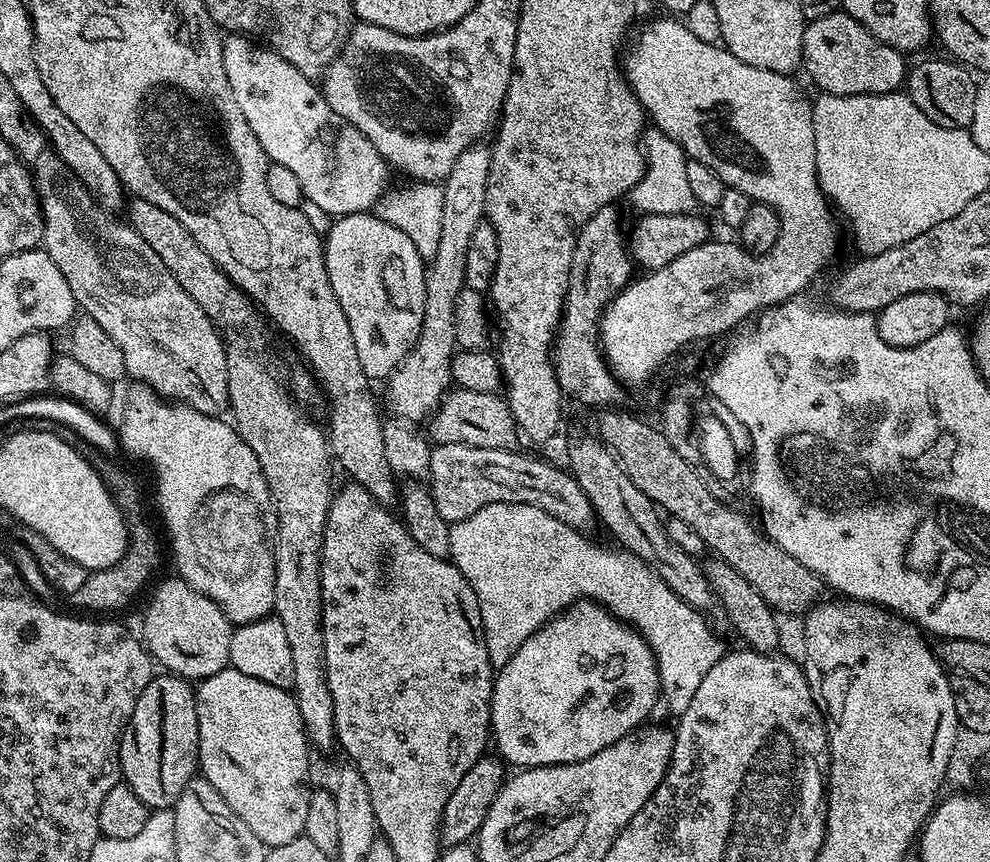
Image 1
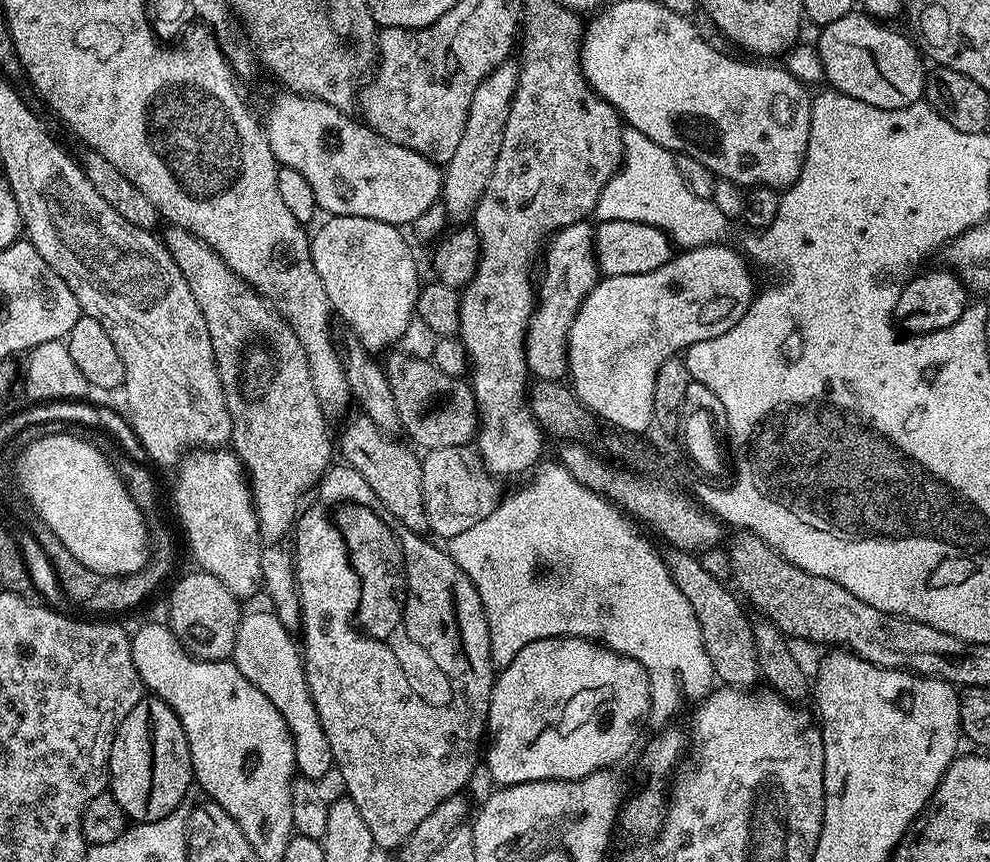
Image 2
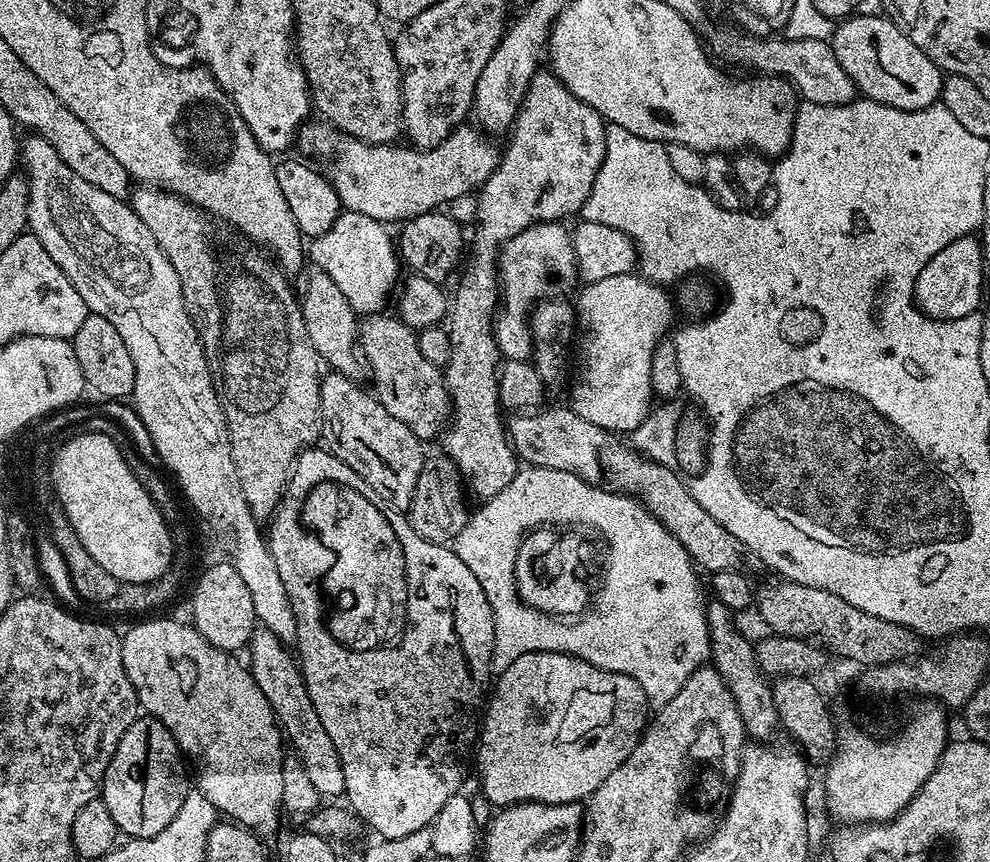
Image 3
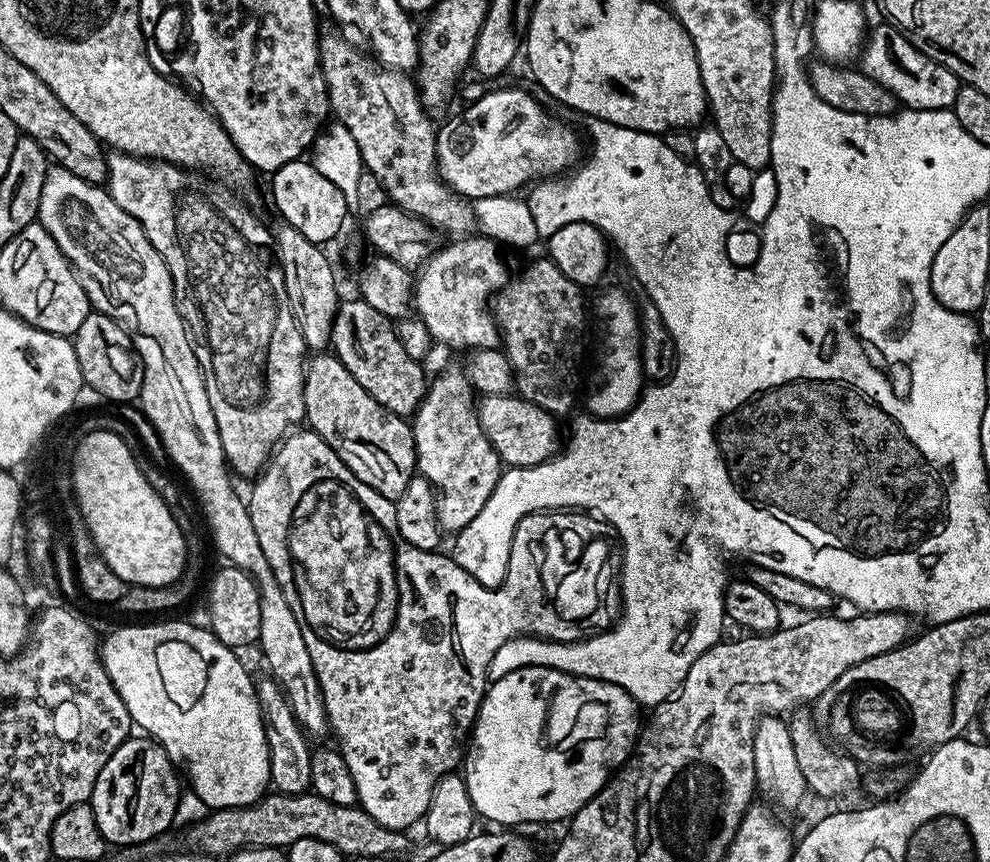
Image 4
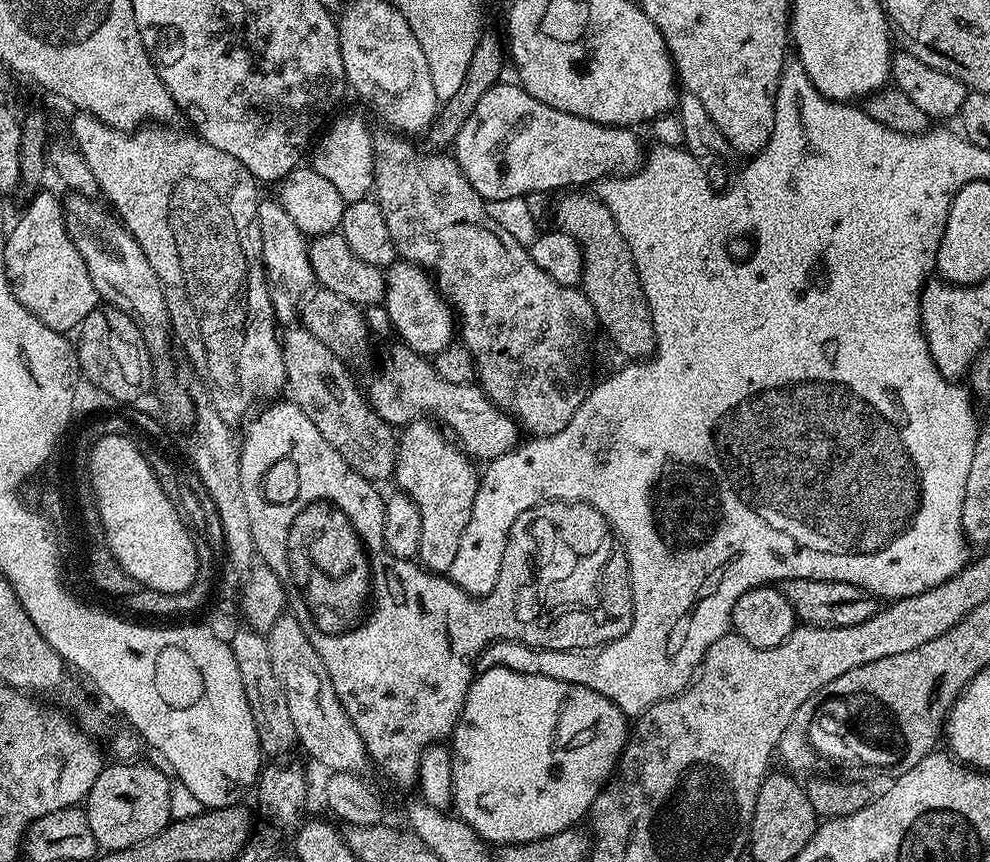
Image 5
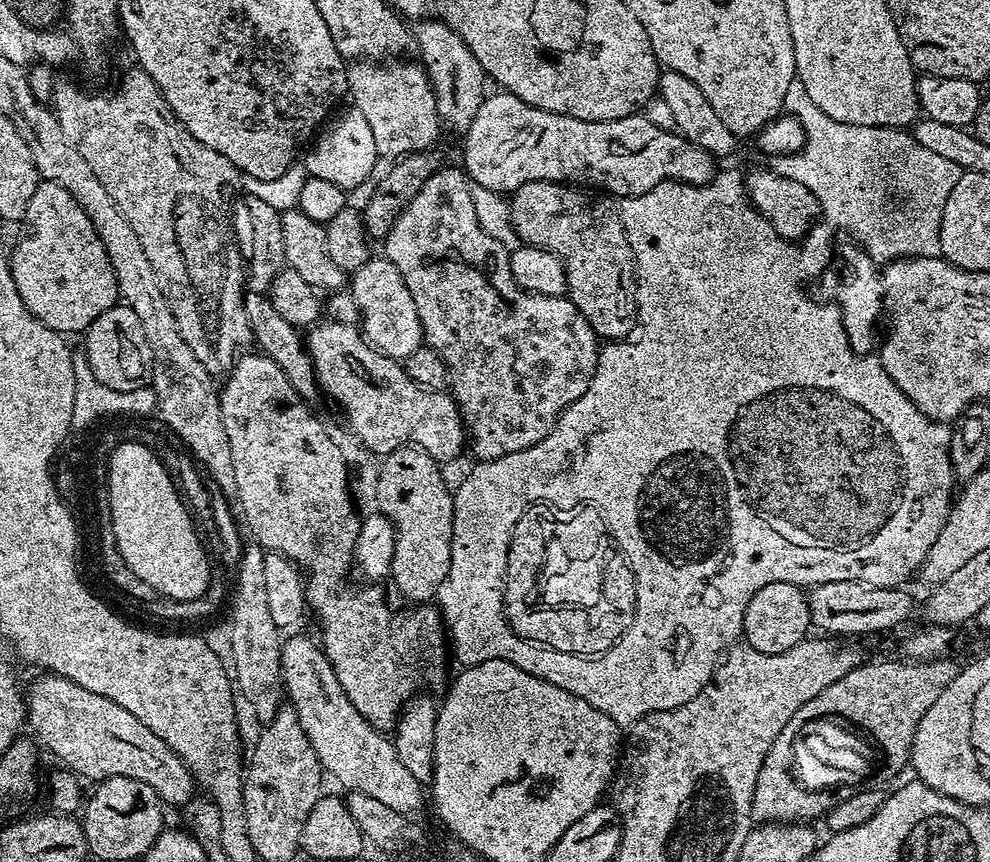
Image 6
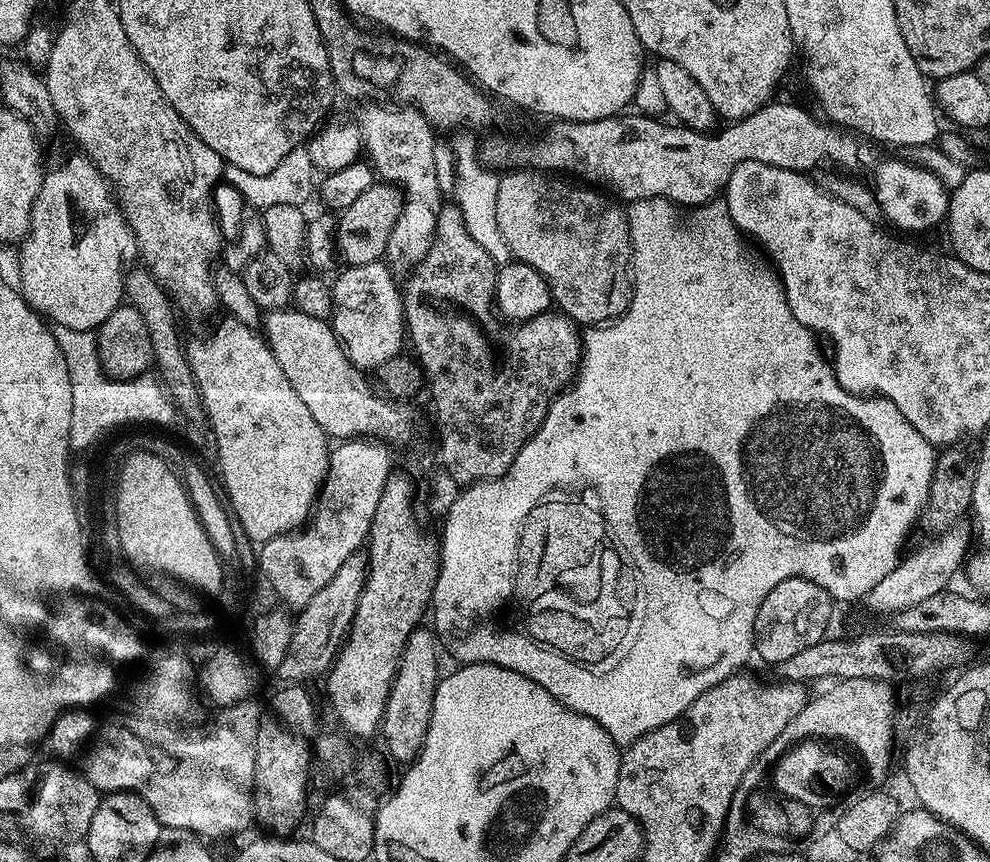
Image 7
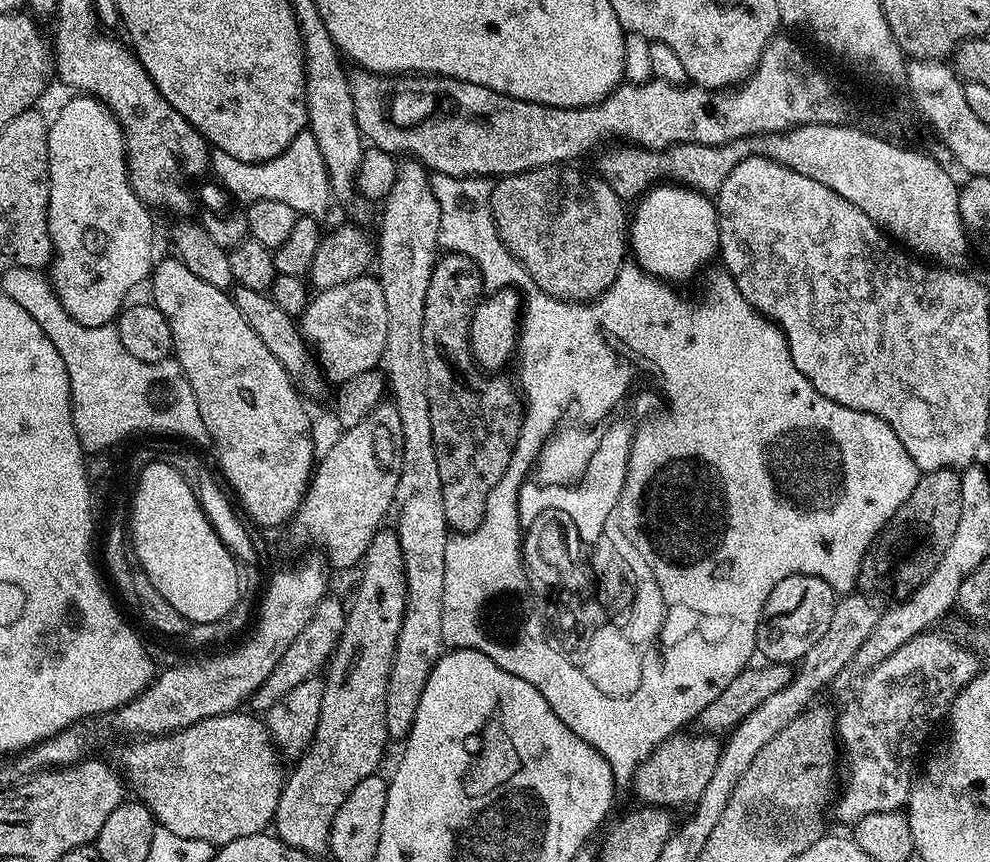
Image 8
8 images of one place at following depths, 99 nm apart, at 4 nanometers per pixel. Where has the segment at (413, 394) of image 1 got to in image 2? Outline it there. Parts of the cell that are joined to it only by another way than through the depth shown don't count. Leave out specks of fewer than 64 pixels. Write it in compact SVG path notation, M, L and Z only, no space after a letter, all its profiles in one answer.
M509 58L502 61L482 81L478 90L474 90L474 98L470 100L470 110L466 114L466 126L462 130L462 139L454 150L454 158L450 158L443 169L442 203L447 219L453 225L467 225L475 217L478 202L490 182L490 174L494 174L494 166L502 150L502 134L506 134L506 118L510 118L510 106L519 77L519 63Z

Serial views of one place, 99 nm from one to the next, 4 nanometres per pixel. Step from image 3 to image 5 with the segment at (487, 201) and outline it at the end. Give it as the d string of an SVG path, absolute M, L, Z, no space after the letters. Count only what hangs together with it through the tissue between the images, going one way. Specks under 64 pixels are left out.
M431 419L411 420L403 425L396 445L395 487L418 506L422 518L418 560L429 572L451 573L452 563L458 555L458 542L462 542L466 522L470 522L470 510L474 508L480 485L475 467L477 465L470 457L461 452Z

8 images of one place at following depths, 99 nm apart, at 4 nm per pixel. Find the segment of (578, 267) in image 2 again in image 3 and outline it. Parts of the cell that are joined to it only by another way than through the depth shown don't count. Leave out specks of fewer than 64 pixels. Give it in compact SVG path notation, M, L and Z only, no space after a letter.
M560 222L531 224L526 230L522 230L522 234L518 234L504 243L503 248L498 253L498 279L502 285L502 303L494 317L494 335L496 347L499 348L504 360L528 360L533 355L530 309L537 302L549 299L548 284L577 283L578 273L572 249L572 234L567 227L564 229L564 226Z

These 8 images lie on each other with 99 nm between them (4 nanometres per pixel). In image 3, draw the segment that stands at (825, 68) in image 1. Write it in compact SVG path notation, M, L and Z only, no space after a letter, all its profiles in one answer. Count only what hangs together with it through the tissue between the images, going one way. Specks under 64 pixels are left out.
M853 14L841 19L835 25L837 26L836 33L833 36L831 33L830 36L834 58L838 58L838 66L842 66L846 74L850 74L850 78L856 84L857 93L861 97L898 110L922 110L926 106L937 103L940 100L940 91L945 77L940 67L930 58L926 58L926 54L918 50L918 46L914 46L914 42L910 42L910 38L906 38L906 34L902 34L902 30L898 30L898 26L887 16L883 14L860 15L864 14Z

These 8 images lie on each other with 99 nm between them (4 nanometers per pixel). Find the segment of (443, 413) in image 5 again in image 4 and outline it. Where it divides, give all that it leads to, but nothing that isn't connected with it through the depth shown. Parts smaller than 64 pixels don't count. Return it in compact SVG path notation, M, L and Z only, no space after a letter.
M519 394L480 396L476 406L476 417L490 446L498 454L501 465L508 468L538 466L556 455L558 451L557 417L534 406L534 402L523 400Z

